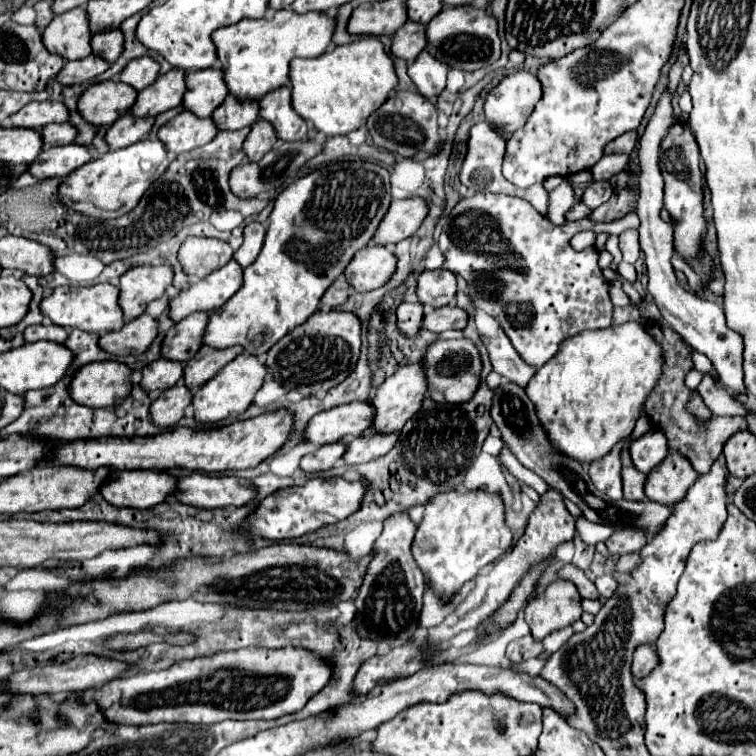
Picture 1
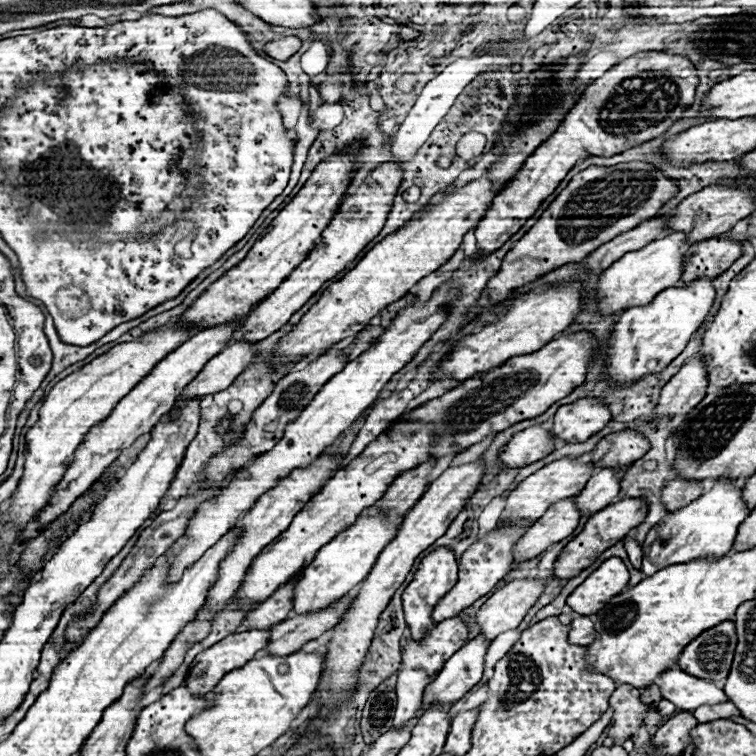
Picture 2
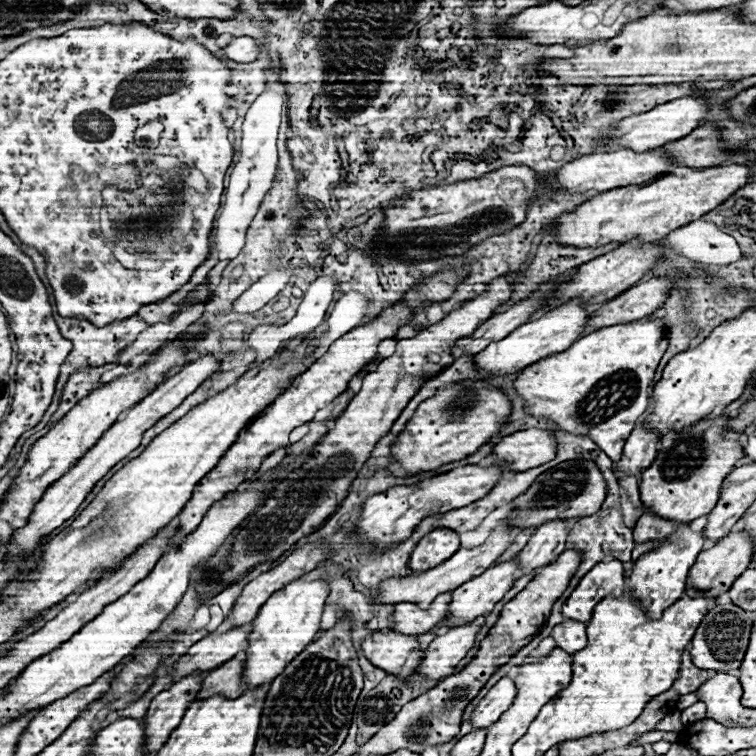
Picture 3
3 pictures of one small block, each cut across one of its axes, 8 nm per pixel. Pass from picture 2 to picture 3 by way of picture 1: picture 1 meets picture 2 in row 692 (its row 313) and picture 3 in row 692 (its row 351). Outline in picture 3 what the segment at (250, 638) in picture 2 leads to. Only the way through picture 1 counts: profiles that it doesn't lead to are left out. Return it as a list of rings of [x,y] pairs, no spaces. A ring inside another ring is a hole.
[[[194,672],[186,678],[174,682],[168,690],[160,692],[146,712],[146,746],[148,752],[156,752],[162,748],[162,742],[166,742],[166,734],[178,726],[182,720],[182,714],[186,712],[186,706],[194,702],[202,678],[206,678],[208,672]]]

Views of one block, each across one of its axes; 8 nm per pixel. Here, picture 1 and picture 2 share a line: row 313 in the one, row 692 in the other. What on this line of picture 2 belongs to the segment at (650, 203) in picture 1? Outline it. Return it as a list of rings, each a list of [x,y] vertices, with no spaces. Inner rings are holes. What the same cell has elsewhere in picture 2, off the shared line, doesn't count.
[[[666,670],[662,674],[660,692],[664,700],[670,700],[678,710],[694,712],[698,706],[720,704],[726,698],[724,690],[710,680],[694,678],[682,670]]]

